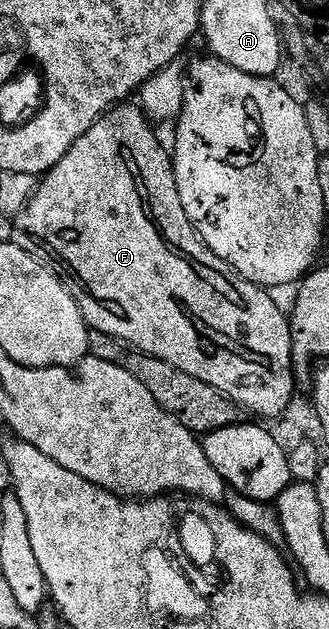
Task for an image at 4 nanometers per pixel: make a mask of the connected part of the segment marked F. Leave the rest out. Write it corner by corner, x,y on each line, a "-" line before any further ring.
123,103
115,105
110,112
105,113
83,137
60,159
56,167
41,178
34,197
18,214
16,224
23,229
20,244
28,250
41,265
46,265
62,279
64,287
76,299
87,325
96,333
103,333
121,341
131,350
145,353
164,363
172,363
184,375
192,375
192,379
200,379
200,383
208,383
216,391
220,391
229,401
235,401
239,409
247,414
255,413
258,417
279,418
296,398
296,374
294,372
294,352
292,351
292,330
290,318
273,301
271,294
261,285
254,285
238,276
229,265
221,261
209,247
203,243
197,231
192,227
188,215
184,211
184,203
180,203
180,191
176,187
176,175
171,154
158,142
154,134
155,126
149,117
137,104

